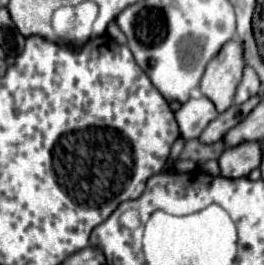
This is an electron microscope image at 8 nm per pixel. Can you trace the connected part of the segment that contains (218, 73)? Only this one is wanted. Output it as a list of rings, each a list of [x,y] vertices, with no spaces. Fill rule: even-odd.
[[[231,38],[221,46],[215,58],[205,68],[201,78],[201,92],[215,104],[219,112],[225,112],[235,98],[235,90],[243,78],[243,48],[237,38]]]

